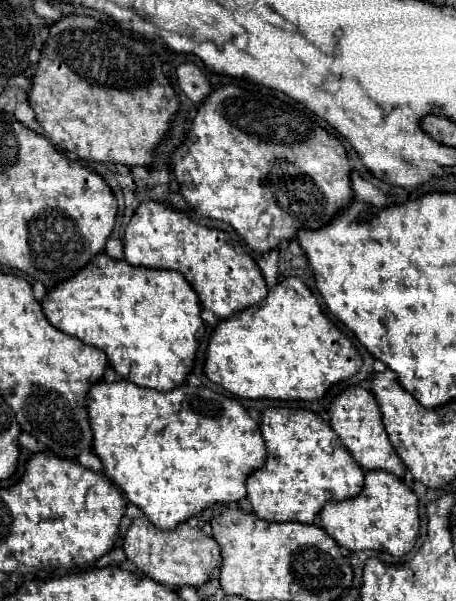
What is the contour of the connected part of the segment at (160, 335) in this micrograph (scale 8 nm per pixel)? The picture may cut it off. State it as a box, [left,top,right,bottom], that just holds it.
[41,252,205,392]

